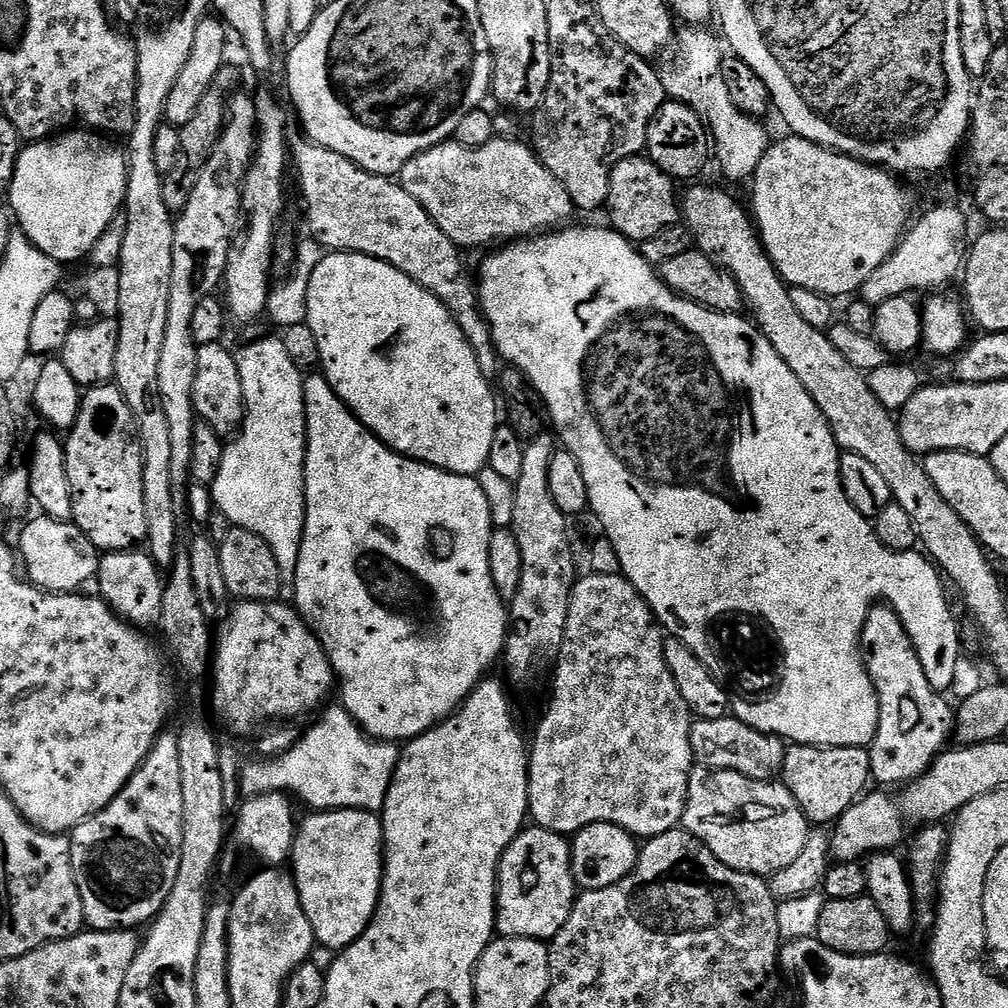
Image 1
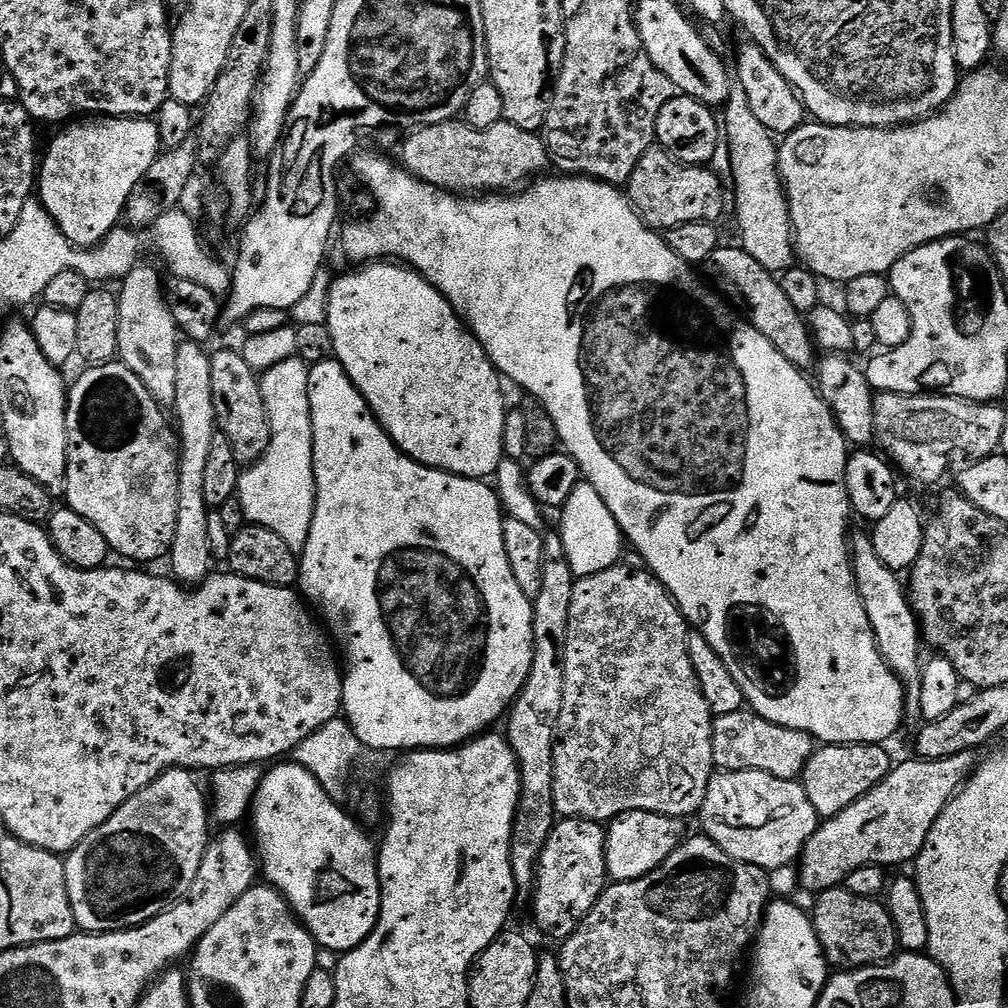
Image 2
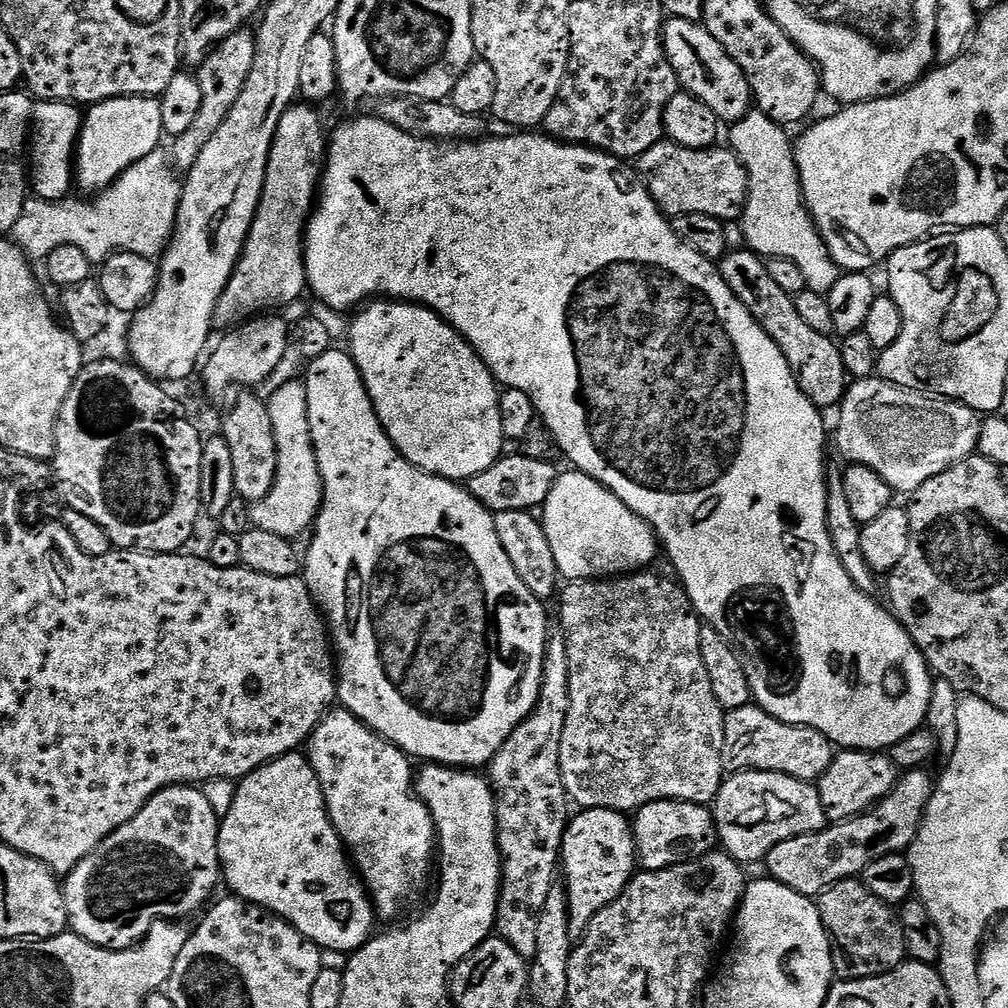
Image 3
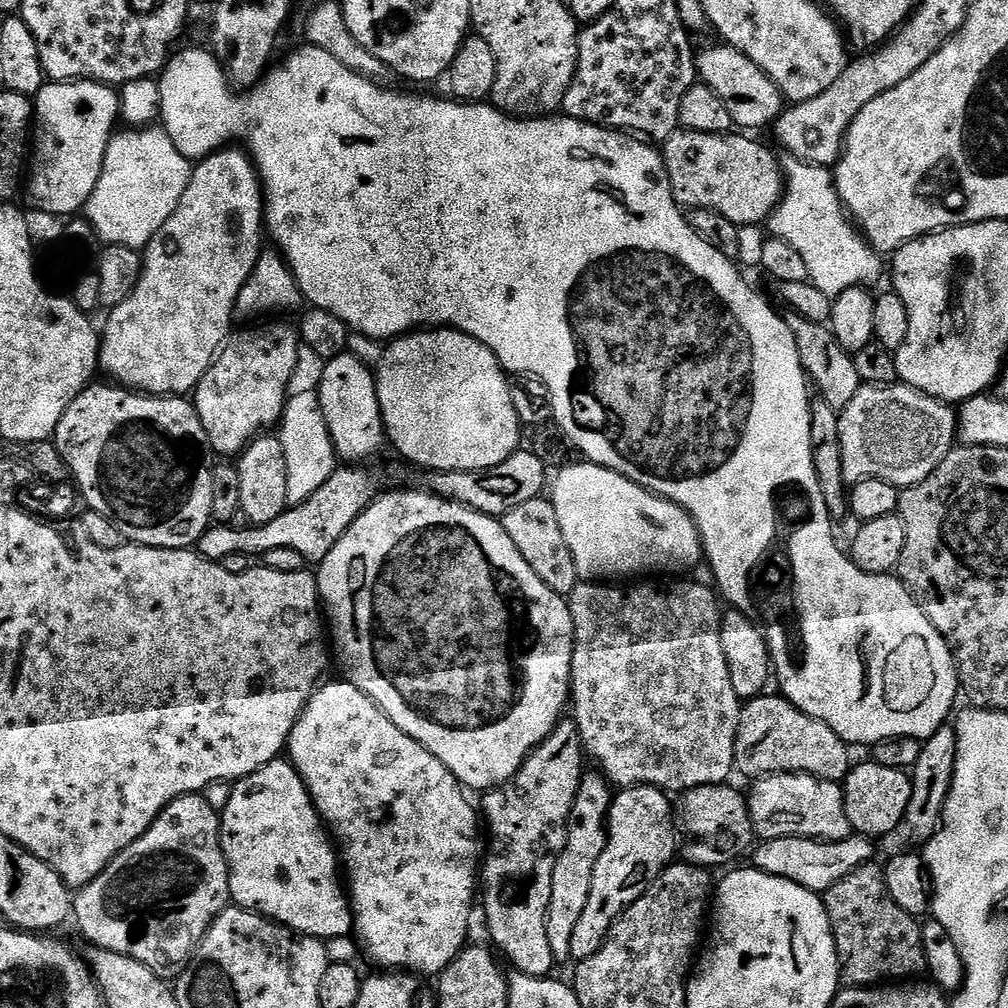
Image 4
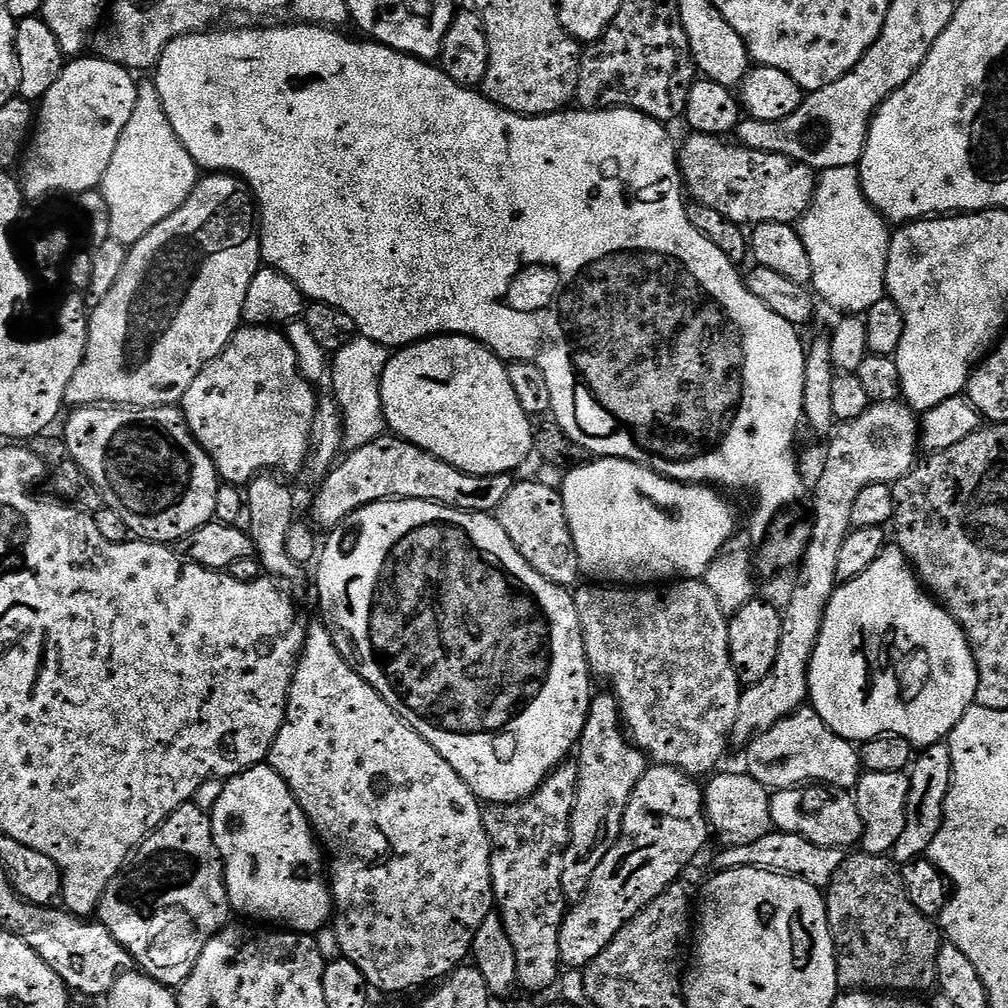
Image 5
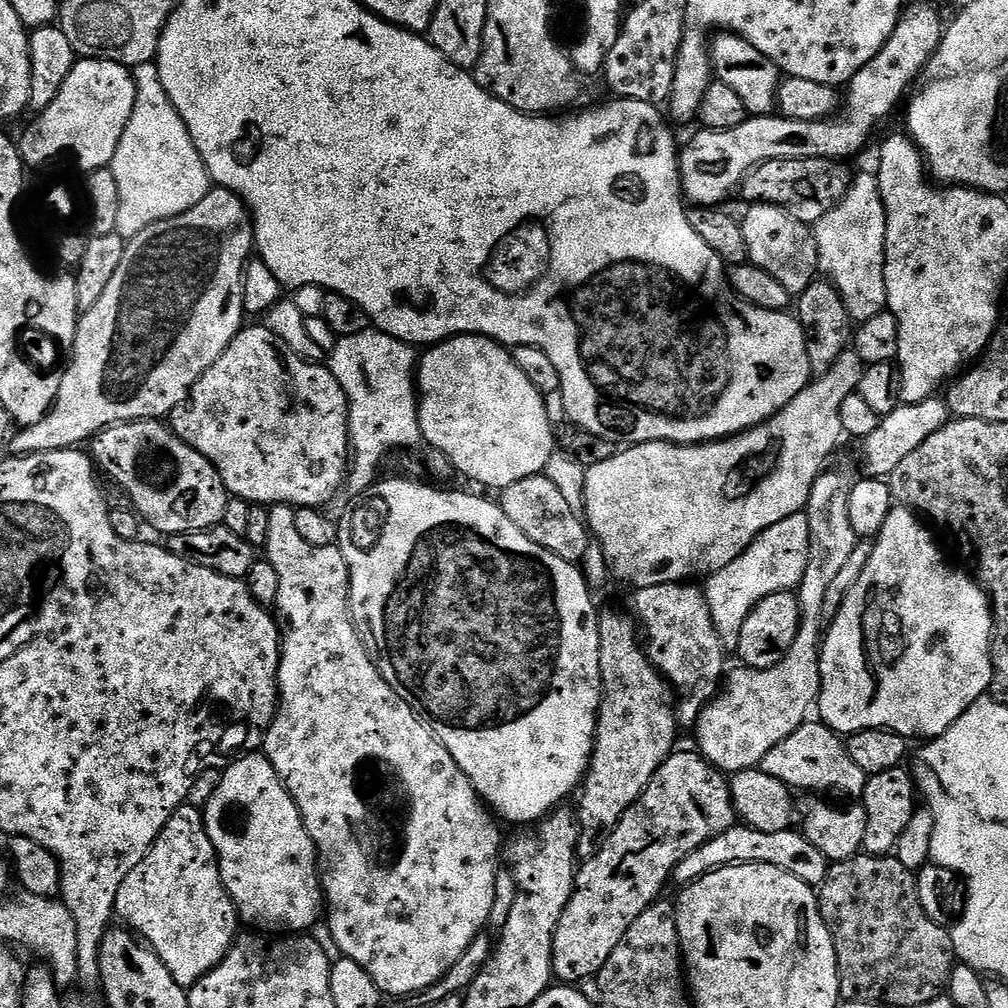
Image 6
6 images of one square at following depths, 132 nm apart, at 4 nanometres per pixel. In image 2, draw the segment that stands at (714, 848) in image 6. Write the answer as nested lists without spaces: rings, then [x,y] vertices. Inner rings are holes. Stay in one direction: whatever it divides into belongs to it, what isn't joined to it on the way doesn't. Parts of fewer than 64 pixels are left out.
[[[976,752],[954,754],[954,758],[922,760],[911,758],[905,764],[897,763],[892,773],[874,790],[854,802],[842,814],[829,816],[817,827],[800,851],[800,884],[811,894],[839,888],[854,870],[862,866],[911,865],[922,850],[938,814],[964,787],[969,776],[978,767]]]

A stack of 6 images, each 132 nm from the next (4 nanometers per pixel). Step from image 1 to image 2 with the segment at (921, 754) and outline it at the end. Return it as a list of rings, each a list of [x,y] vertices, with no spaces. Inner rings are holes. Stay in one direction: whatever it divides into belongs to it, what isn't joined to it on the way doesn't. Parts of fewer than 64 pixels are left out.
[[[867,531],[851,533],[850,559],[856,593],[860,595],[860,601],[866,610],[866,618],[870,622],[882,658],[905,685],[919,685],[922,675],[922,633],[920,622],[912,611],[912,601],[908,599],[905,581],[894,570],[890,570],[890,566],[886,566],[882,558],[878,558],[872,537]]]

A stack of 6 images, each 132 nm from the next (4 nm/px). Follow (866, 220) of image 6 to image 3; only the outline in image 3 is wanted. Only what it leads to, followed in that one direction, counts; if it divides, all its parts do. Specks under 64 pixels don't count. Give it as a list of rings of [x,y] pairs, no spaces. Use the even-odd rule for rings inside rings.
[[[753,110],[746,118],[731,125],[727,143],[748,168],[750,191],[744,208],[744,240],[761,258],[790,258],[806,274],[809,292],[827,294],[838,282],[842,270],[834,262],[826,242],[808,213],[804,192],[800,189],[800,172],[796,168],[794,144],[785,129],[764,112]]]

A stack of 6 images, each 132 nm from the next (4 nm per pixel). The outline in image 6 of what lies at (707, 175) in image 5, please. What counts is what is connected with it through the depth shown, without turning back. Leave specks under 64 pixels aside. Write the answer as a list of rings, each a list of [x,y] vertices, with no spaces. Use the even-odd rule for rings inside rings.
[[[806,158],[805,160],[771,160],[765,164],[759,164],[748,173],[738,189],[738,196],[748,200],[749,205],[773,204],[782,210],[786,210],[798,222],[809,226],[815,224],[846,194],[846,190],[852,184],[853,169],[848,169],[847,163],[839,160],[827,160],[826,158]]]

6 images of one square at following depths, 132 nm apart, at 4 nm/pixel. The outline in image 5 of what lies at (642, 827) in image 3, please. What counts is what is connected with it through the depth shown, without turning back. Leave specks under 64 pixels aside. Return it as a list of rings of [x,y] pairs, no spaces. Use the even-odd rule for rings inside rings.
[[[720,770],[707,781],[703,789],[704,810],[708,813],[708,826],[713,837],[721,840],[724,848],[734,846],[750,846],[750,842],[758,842],[758,838],[766,838],[768,832],[773,831],[772,823],[772,798],[769,789],[762,786],[754,777],[748,775],[747,771],[724,772]]]

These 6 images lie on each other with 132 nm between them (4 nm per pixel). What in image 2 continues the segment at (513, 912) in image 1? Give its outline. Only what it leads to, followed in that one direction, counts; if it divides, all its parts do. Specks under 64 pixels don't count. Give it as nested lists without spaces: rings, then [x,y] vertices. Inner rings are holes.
[[[564,818],[552,827],[550,838],[540,852],[540,861],[536,863],[536,883],[530,896],[532,916],[536,919],[537,926],[542,931],[557,936],[557,941],[563,942],[576,933],[576,928],[590,914],[590,910],[598,902],[598,898],[609,883],[605,831],[605,825],[594,820]]]

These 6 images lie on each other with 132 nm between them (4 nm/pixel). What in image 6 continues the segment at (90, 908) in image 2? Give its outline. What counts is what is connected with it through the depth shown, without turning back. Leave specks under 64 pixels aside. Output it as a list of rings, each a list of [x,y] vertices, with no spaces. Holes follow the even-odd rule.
[[[185,802],[181,808],[174,810],[170,822],[166,822],[158,838],[152,843],[152,849],[126,874],[126,882],[118,886],[115,915],[120,916],[131,931],[137,933],[141,940],[152,948],[158,958],[170,970],[178,986],[190,989],[197,984],[214,966],[226,958],[233,944],[238,939],[236,924],[238,917],[236,907],[220,877],[220,859],[216,857],[214,842],[210,842],[204,825],[204,813]]]

